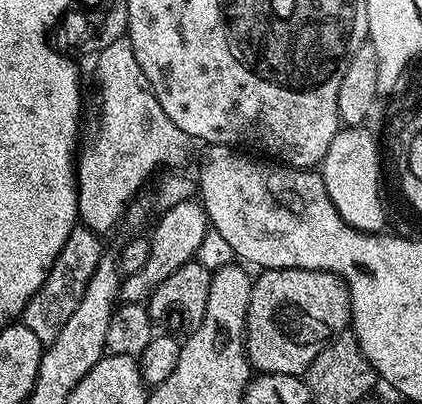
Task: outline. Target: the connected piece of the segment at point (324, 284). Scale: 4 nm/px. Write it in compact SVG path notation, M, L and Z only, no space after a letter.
M280 267L263 269L254 276L251 304L247 314L247 360L256 372L265 375L302 376L307 367L340 331L351 322L351 298L342 279L328 271Z

